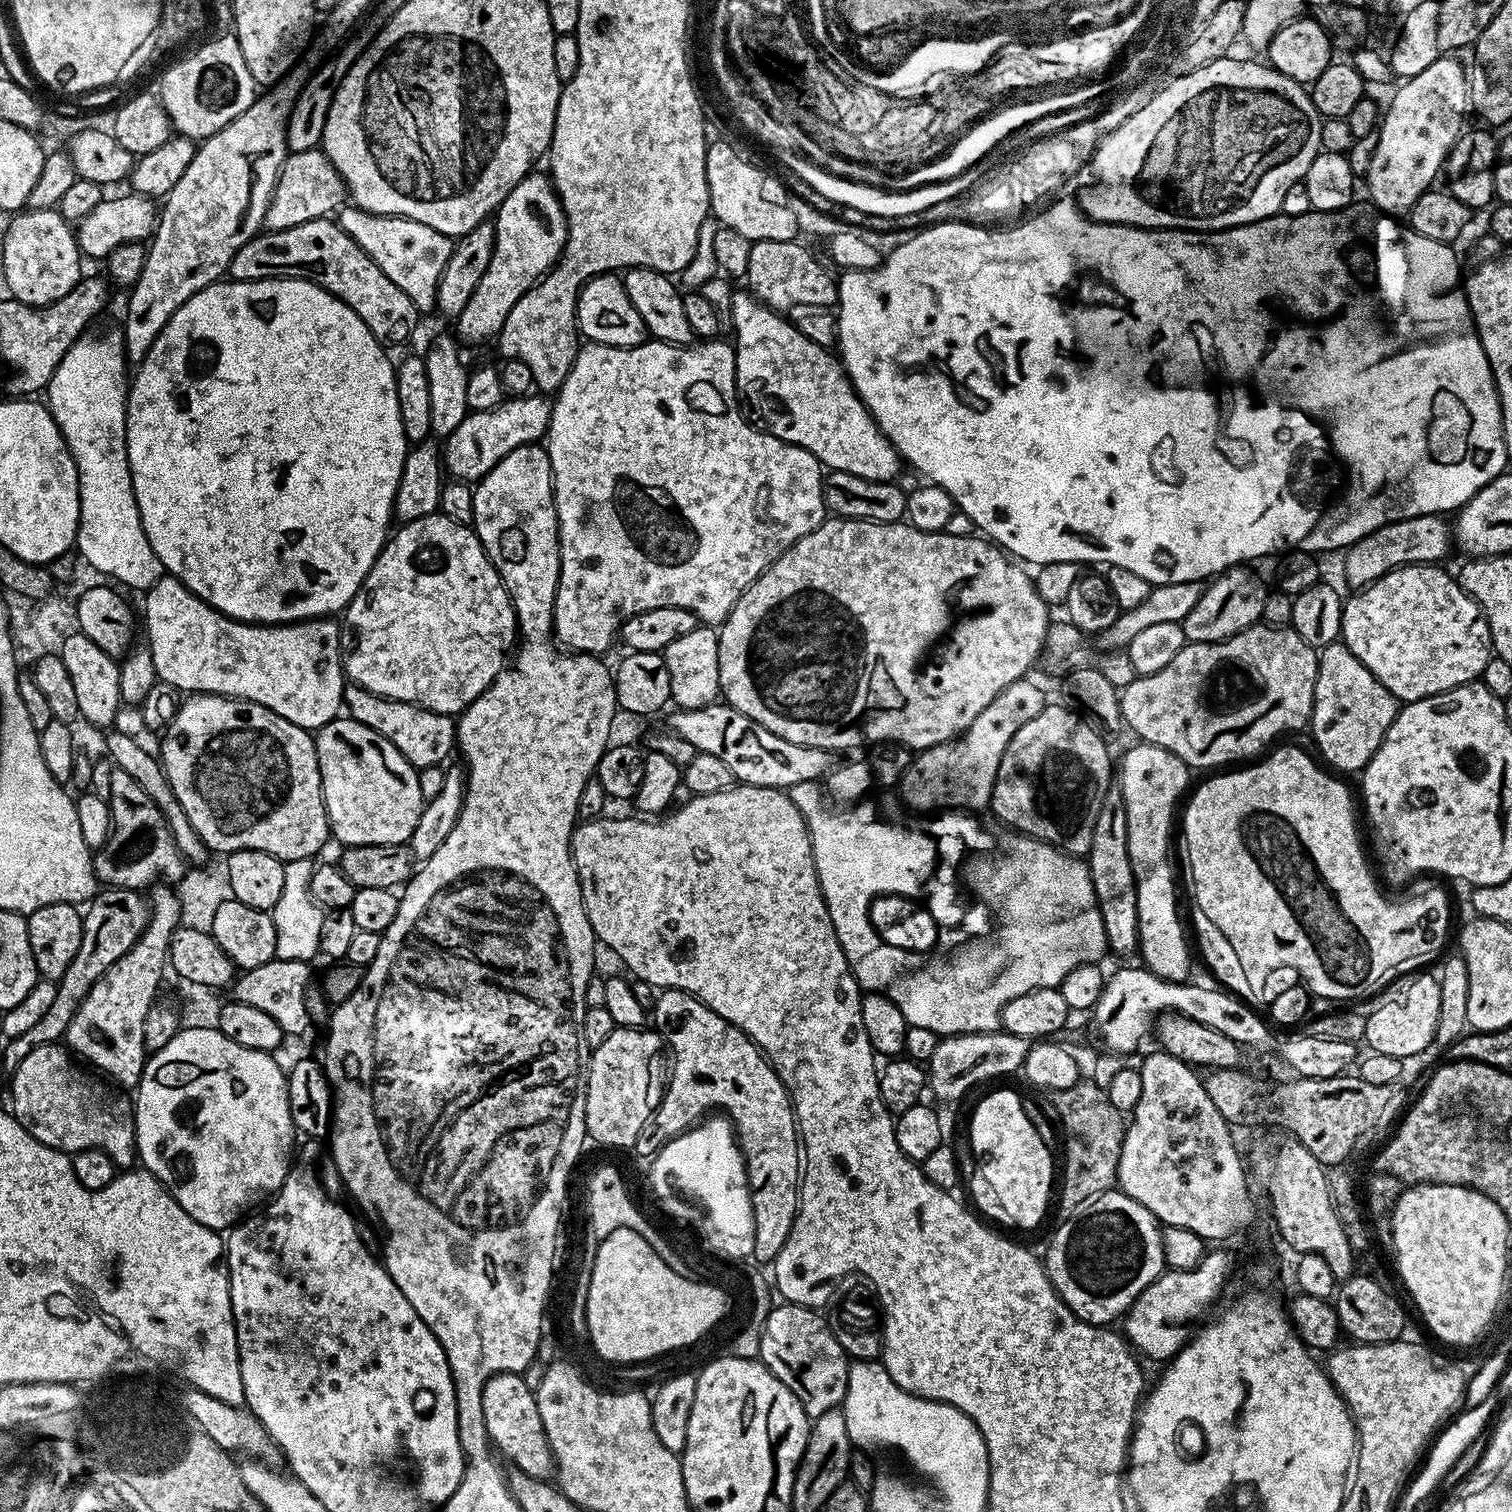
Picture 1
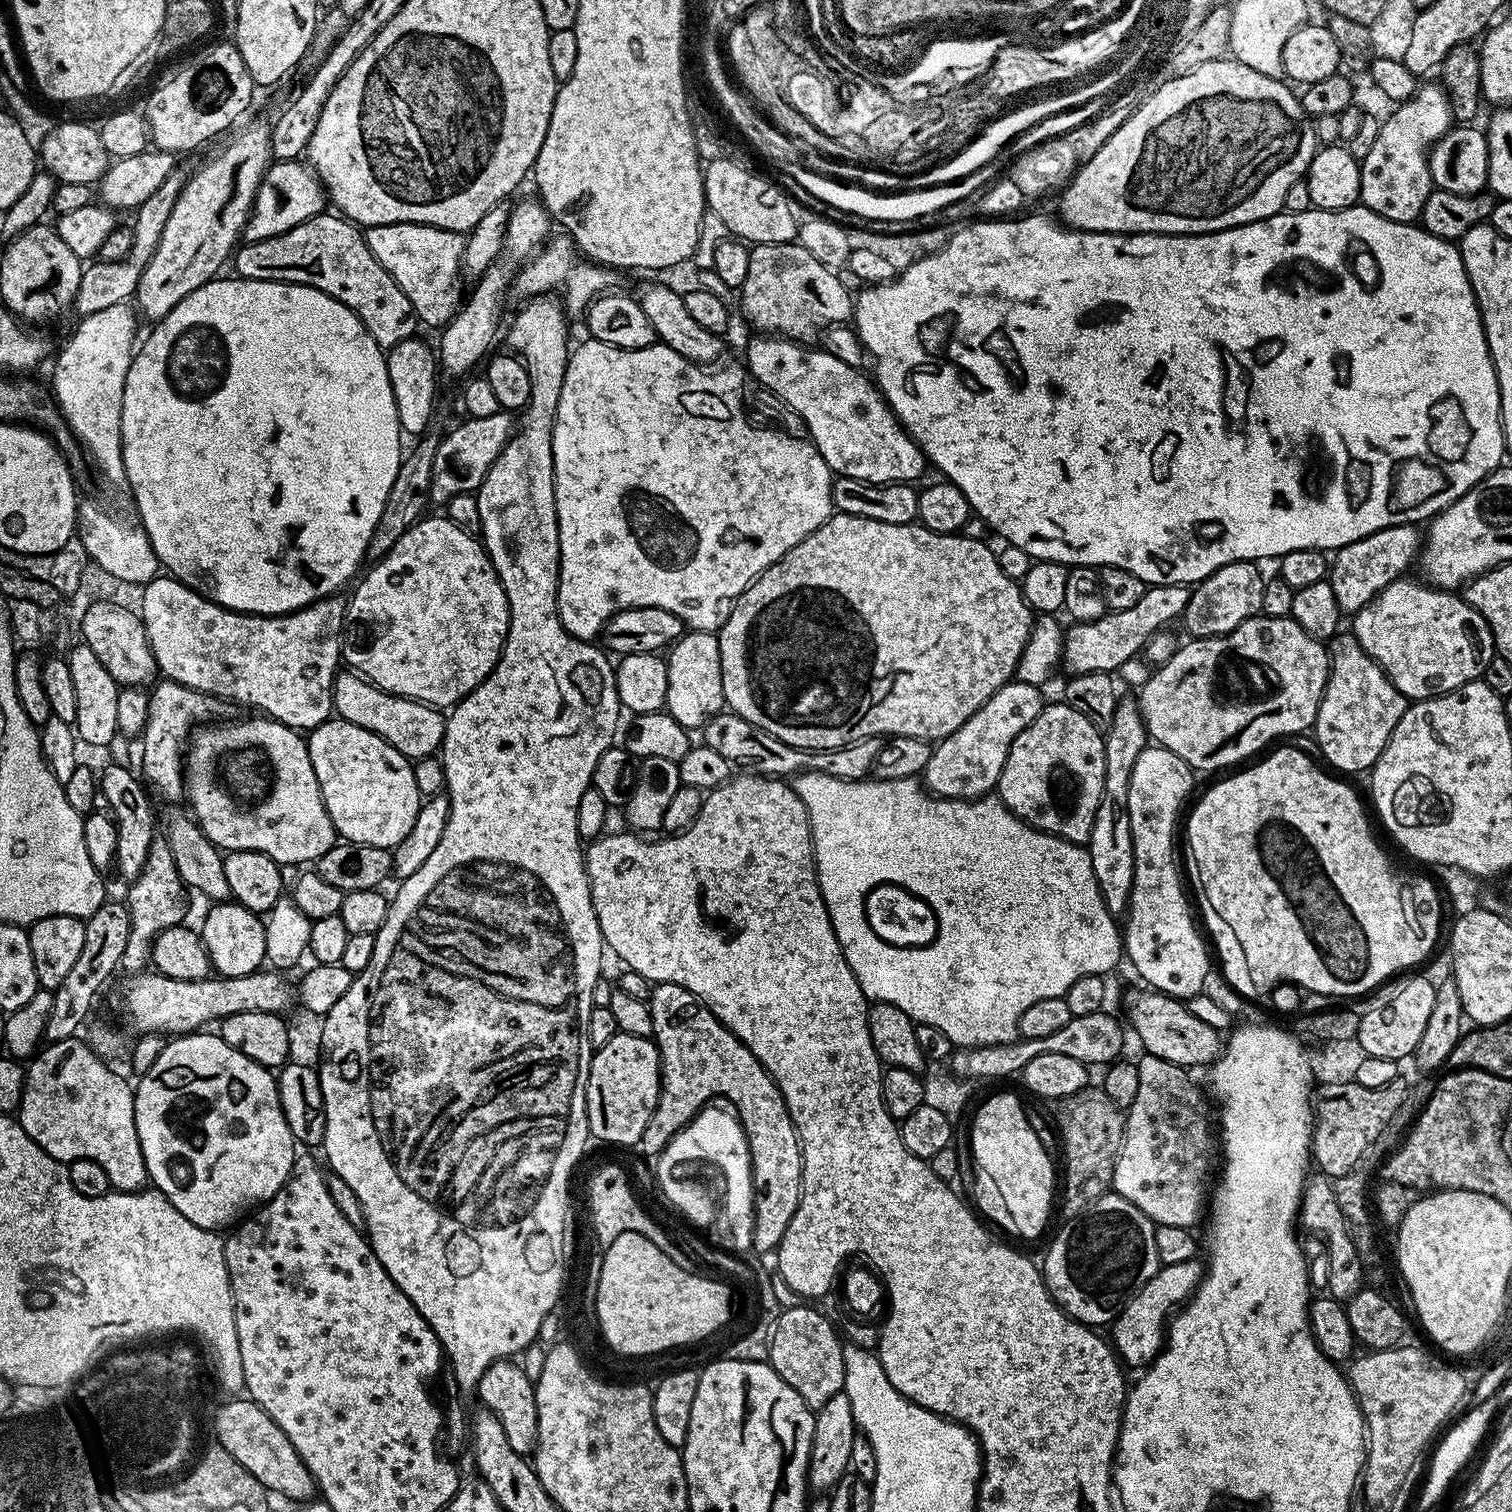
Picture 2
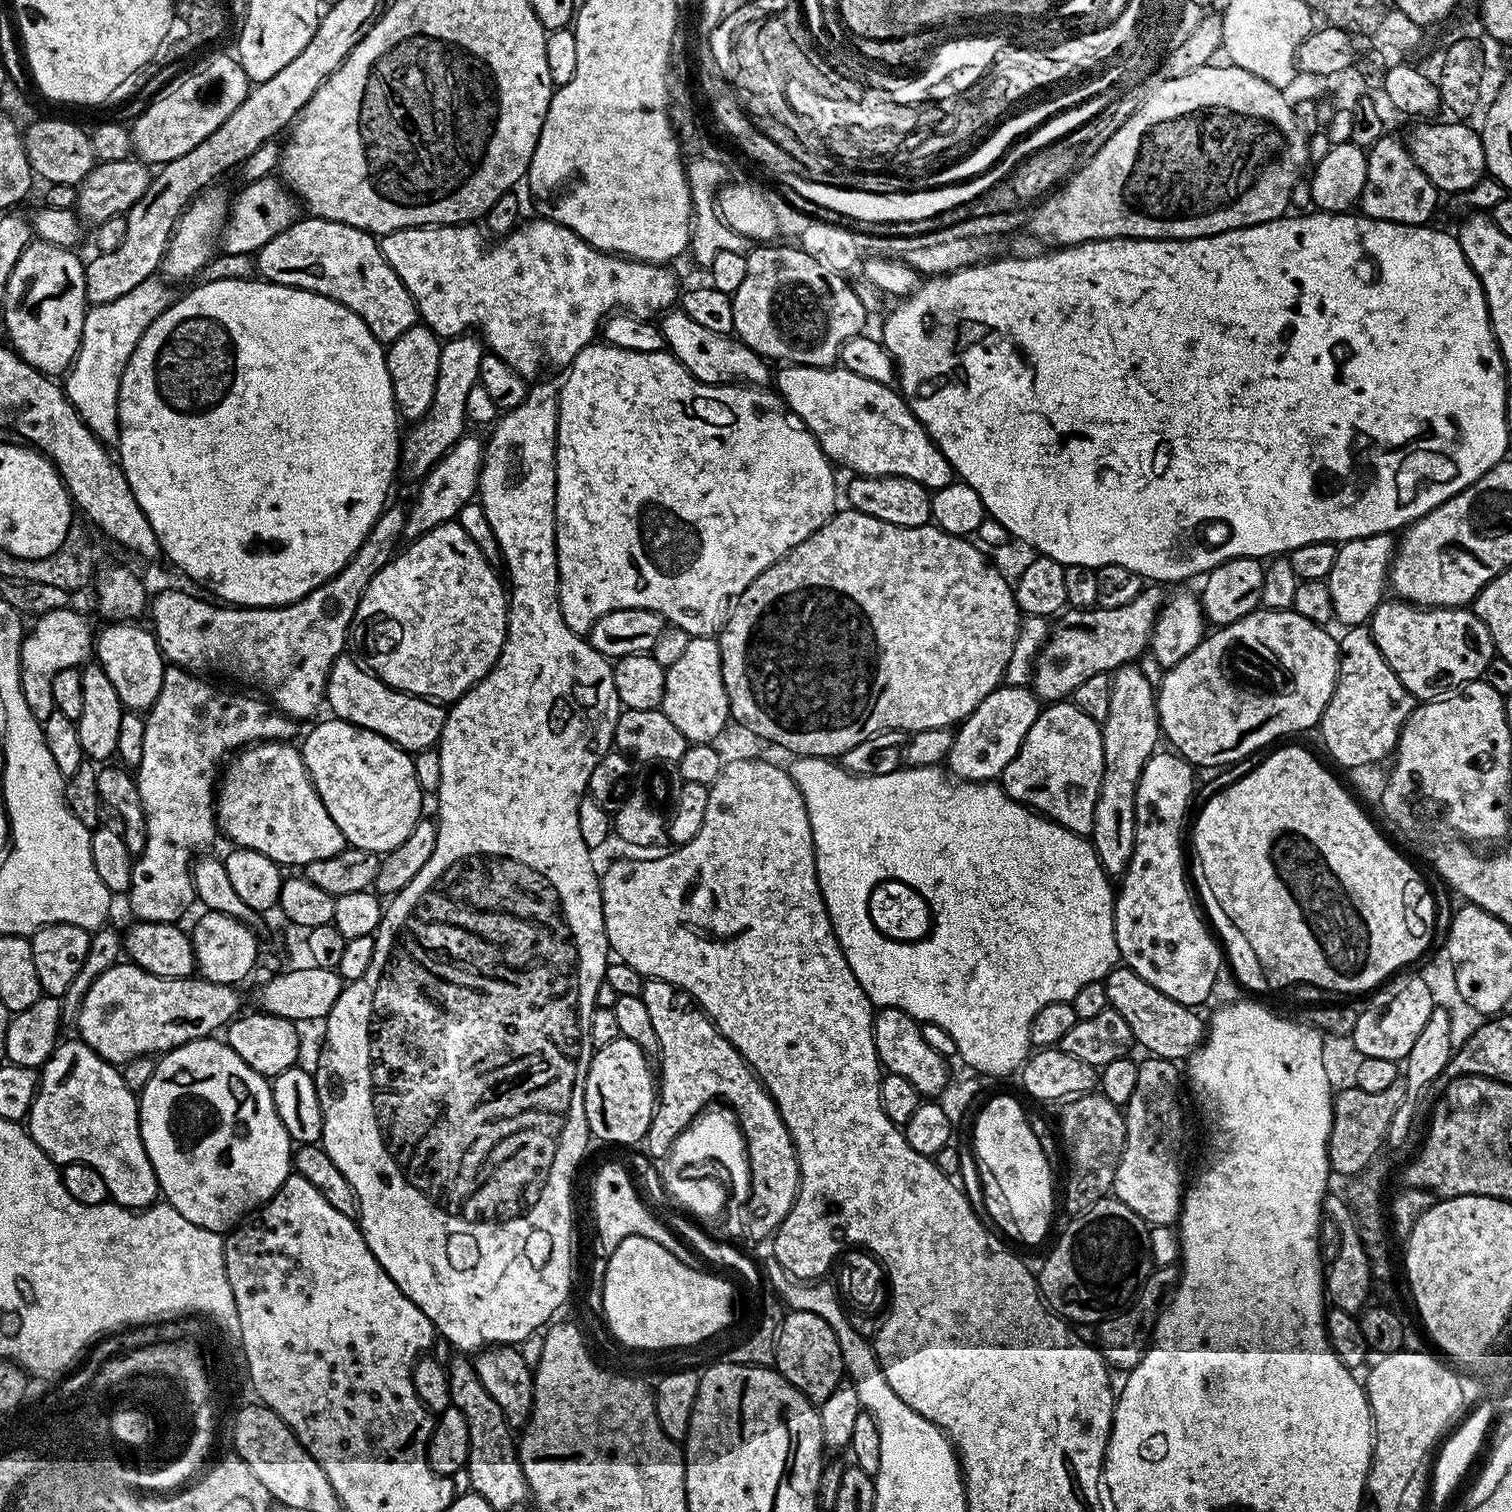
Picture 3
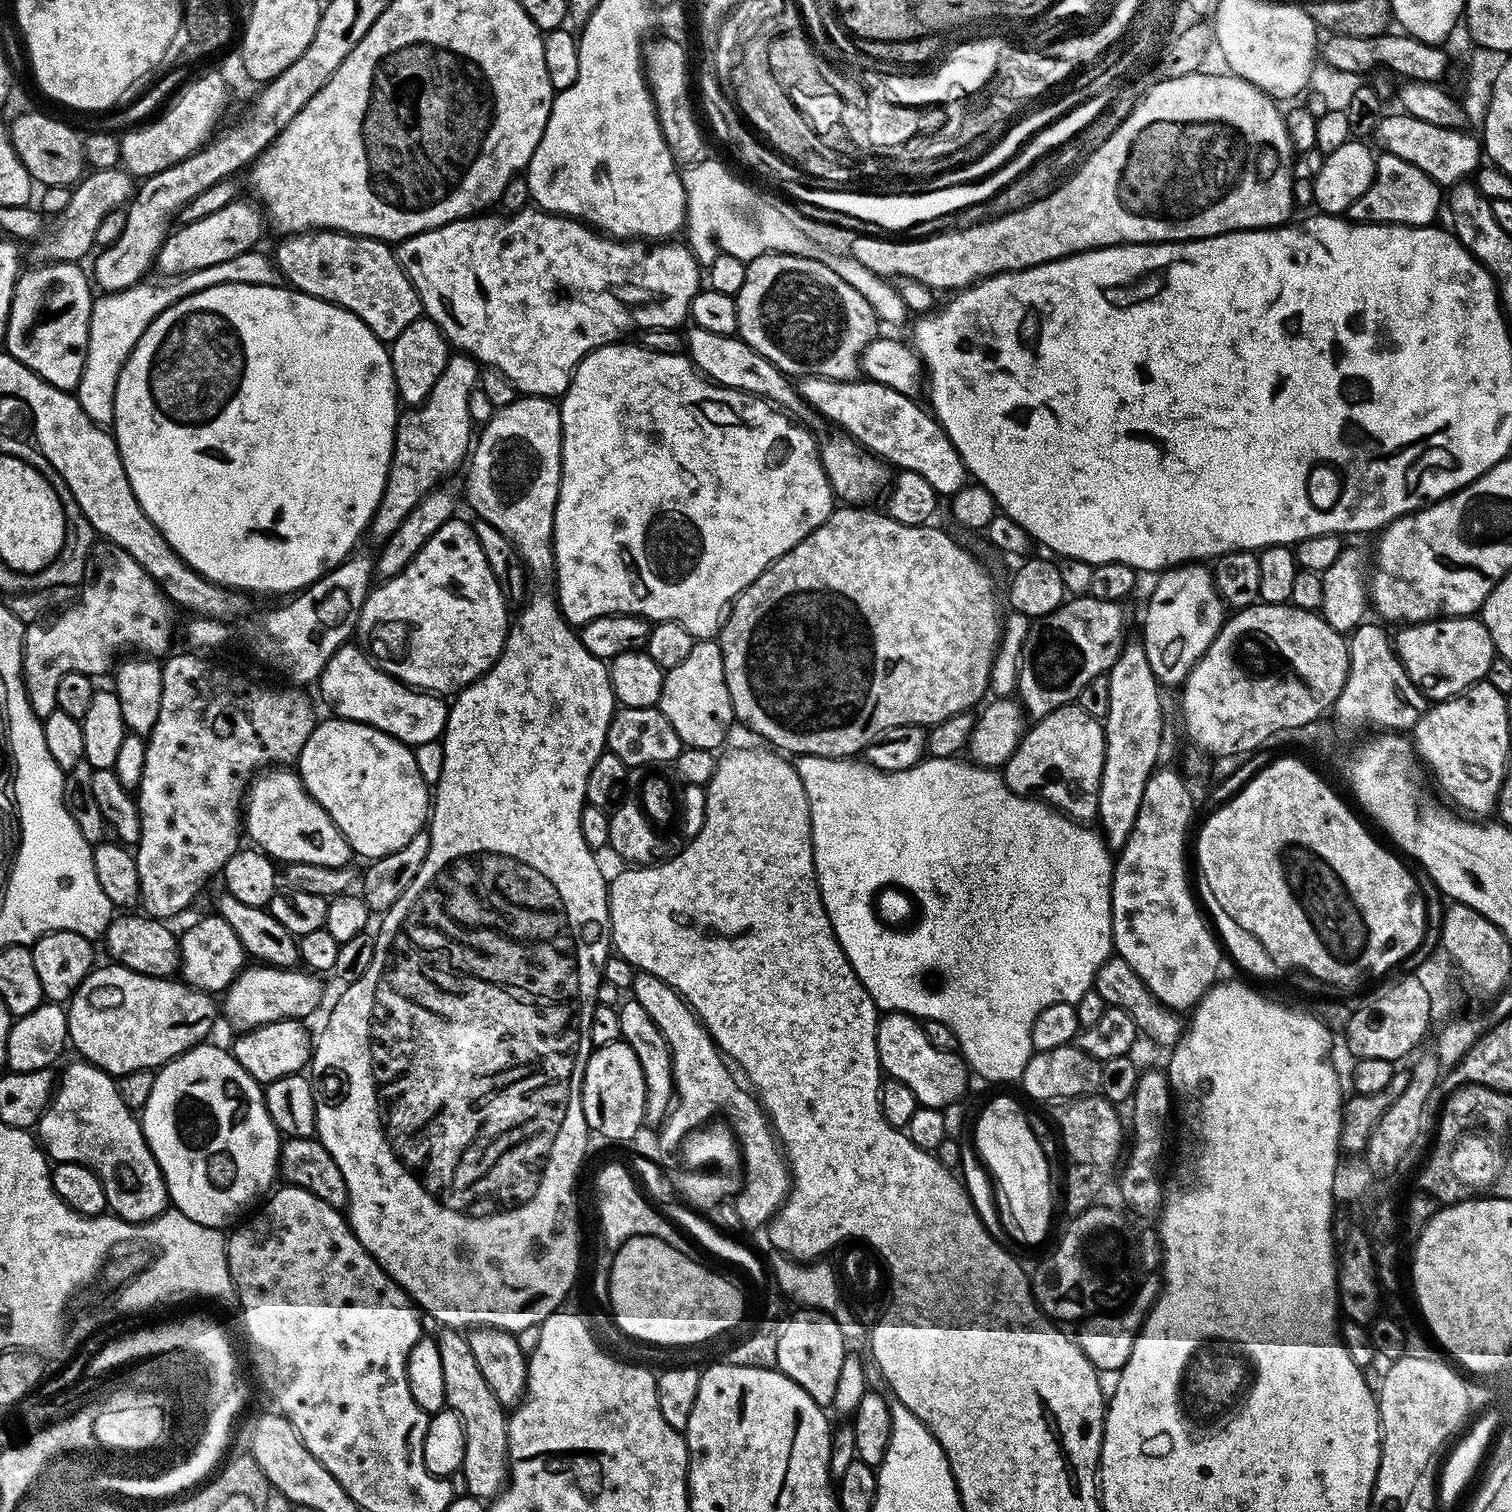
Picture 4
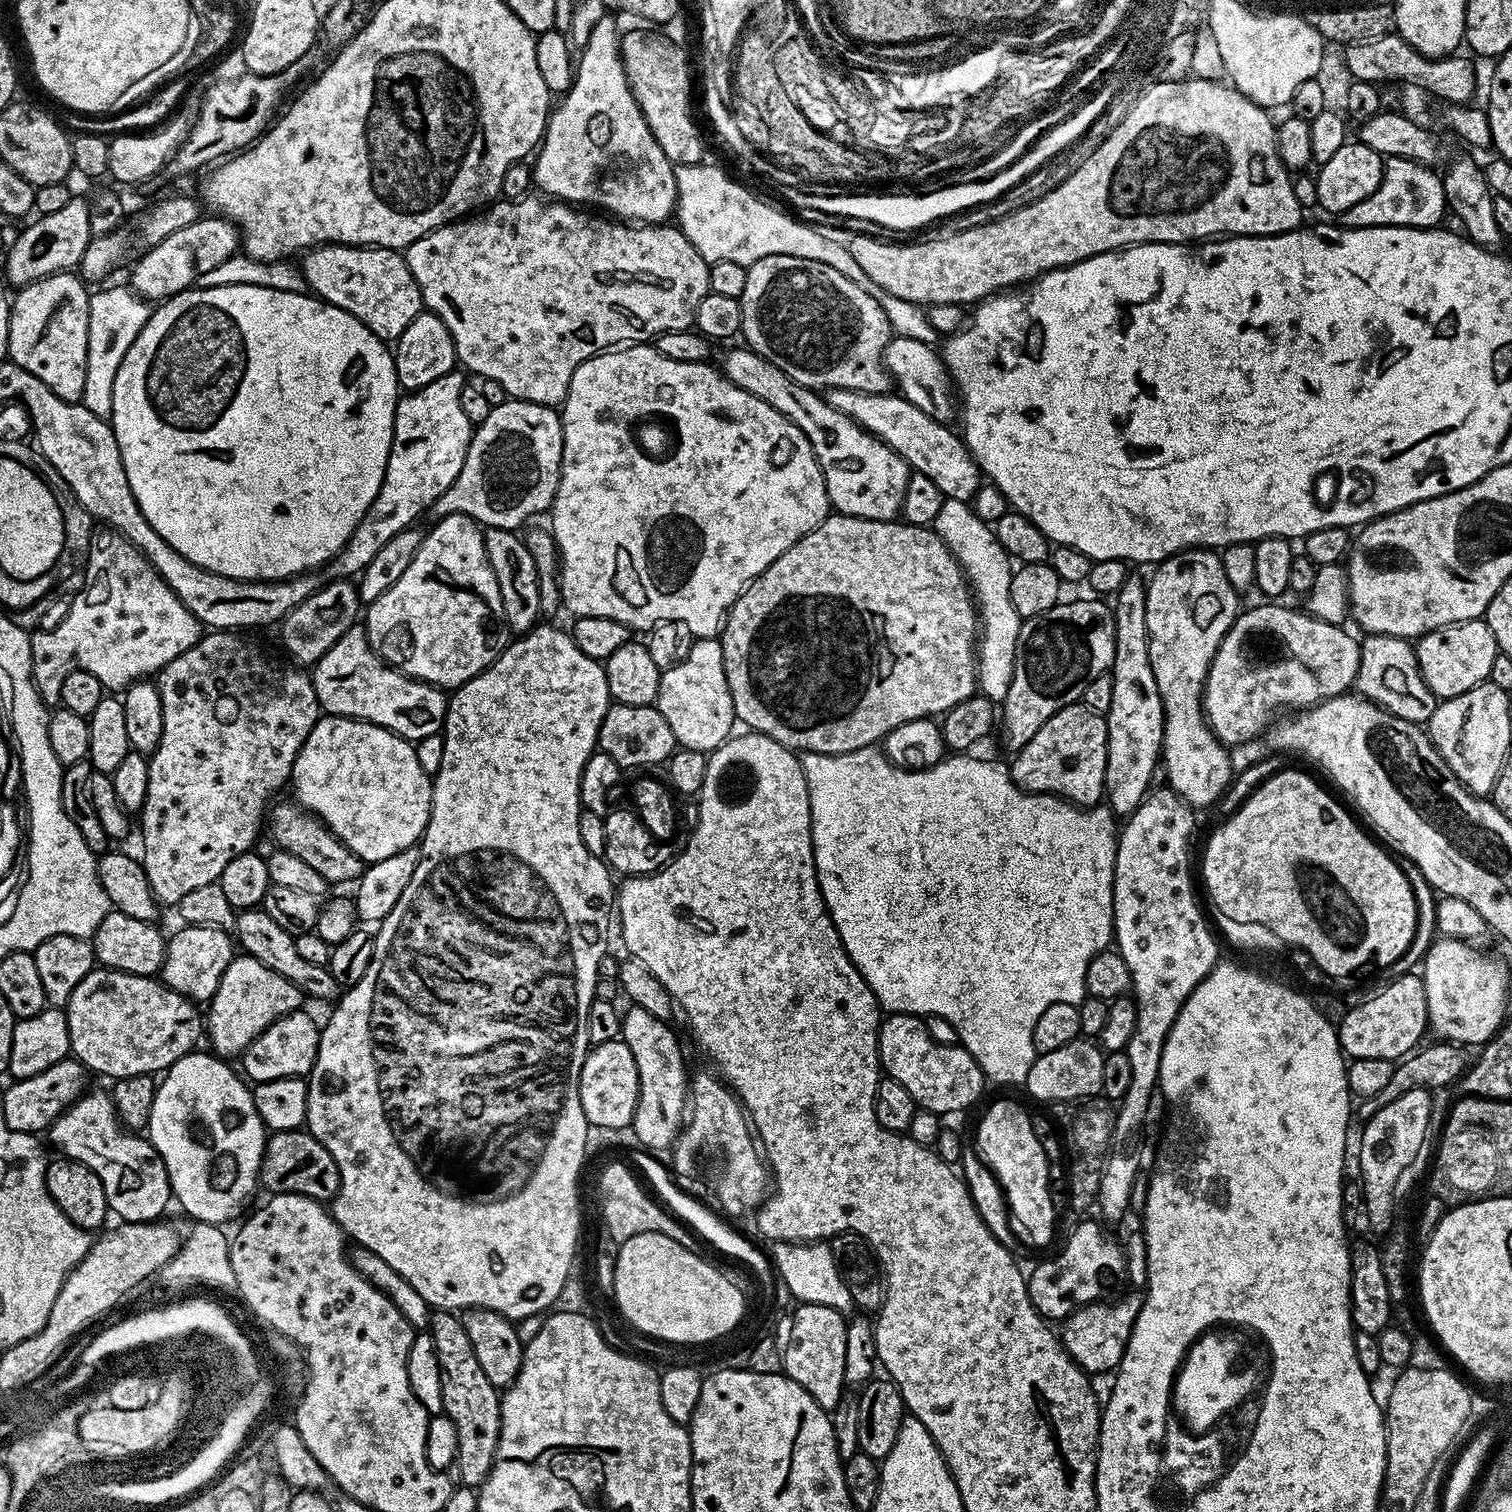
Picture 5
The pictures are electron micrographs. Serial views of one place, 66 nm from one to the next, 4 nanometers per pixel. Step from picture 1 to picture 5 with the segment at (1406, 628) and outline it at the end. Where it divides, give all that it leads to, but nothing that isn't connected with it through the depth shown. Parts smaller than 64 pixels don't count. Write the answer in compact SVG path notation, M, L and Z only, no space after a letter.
M1483 618L1442 626L1419 637L1414 644L1416 661L1426 686L1440 700L1449 700L1485 683L1498 654L1496 639Z

